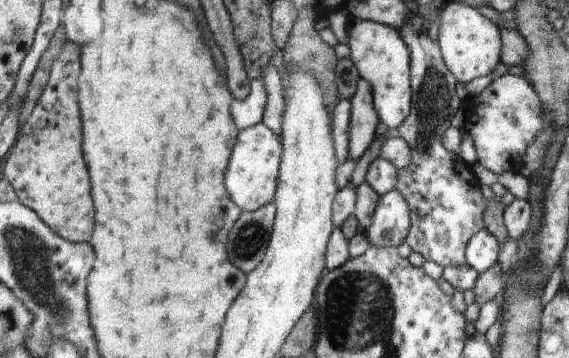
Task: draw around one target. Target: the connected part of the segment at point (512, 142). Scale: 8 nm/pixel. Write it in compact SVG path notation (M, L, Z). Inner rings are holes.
M505 73L493 80L482 93L476 98L476 109L470 115L471 119L466 126L466 132L474 142L477 152L477 162L482 164L486 170L494 174L510 171L512 164L520 166L520 160L524 158L530 142L536 140L536 134L544 128L543 103L539 94L536 94L535 87L524 76Z

